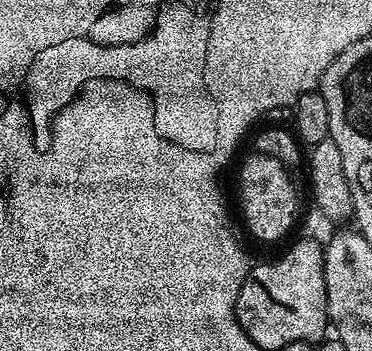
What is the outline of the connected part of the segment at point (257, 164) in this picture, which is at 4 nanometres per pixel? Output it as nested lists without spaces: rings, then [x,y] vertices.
[[[251,151],[238,168],[238,204],[242,207],[242,220],[246,228],[258,240],[282,240],[294,228],[298,220],[298,192],[294,189],[291,169],[268,154]]]

